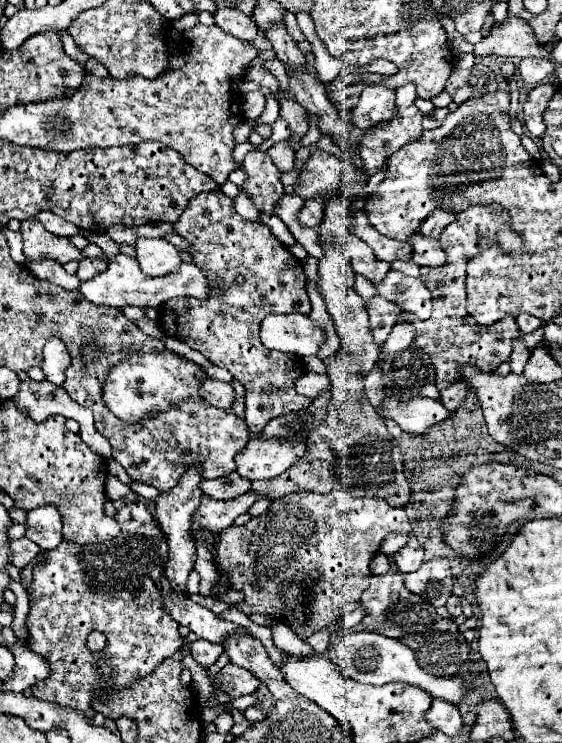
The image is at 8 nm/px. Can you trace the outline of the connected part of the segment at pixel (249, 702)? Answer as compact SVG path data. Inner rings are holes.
M254 692L254 694L249 694L246 696L241 696L238 698L234 698L232 700L232 707L235 710L243 712L249 706L252 706L257 701L258 692Z

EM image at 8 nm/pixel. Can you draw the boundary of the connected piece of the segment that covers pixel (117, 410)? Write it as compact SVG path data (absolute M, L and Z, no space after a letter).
M130 354L126 360L116 364L106 382L102 384L102 394L106 406L126 422L134 422L146 416L150 410L166 410L172 404L190 398L194 394L202 394L214 408L232 408L236 402L236 392L226 382L210 380L204 374L204 382L200 384L202 368L186 358L176 354Z

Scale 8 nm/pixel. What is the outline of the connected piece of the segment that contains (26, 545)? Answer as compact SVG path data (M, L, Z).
M28 538L12 540L10 548L12 548L12 564L14 564L16 568L20 568L20 570L26 568L26 566L38 556L38 552L40 552L38 544L34 544L34 542L28 540Z

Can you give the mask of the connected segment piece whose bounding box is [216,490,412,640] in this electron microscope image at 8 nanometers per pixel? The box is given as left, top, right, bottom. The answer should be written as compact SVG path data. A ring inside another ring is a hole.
M334 490L334 492L330 492L330 494L300 492L300 494L288 494L288 496L284 496L284 498L272 500L272 502L270 502L270 508L268 508L262 516L252 518L252 520L246 522L244 526L228 526L228 528L220 534L220 538L218 538L218 542L216 542L216 564L220 564L220 568L224 568L224 572L228 572L228 584L230 584L234 590L238 590L238 592L244 594L244 600L242 600L240 604L236 604L238 610L242 610L244 614L256 612L256 614L272 616L272 618L276 618L276 620L280 620L280 622L290 624L290 628L296 632L296 636L298 636L300 640L308 640L314 632L318 632L318 630L330 626L338 616L344 616L344 614L348 614L348 612L352 612L352 610L358 608L358 600L360 600L362 592L370 586L370 578L372 578L372 574L370 574L370 560L372 560L374 554L380 550L380 542L382 542L388 534L410 534L410 532L412 532L412 526L410 526L410 520L408 520L408 516L406 516L406 510L404 510L404 508L392 508L392 506L388 506L384 500L370 500L370 502L366 502L366 498L354 498L354 496L350 496L350 494L342 492L342 490ZM310 572L318 572L320 576L318 576L318 578L312 578L310 584L302 584L302 586L304 586L306 602L304 602L304 608L302 608L302 612L304 612L304 622L300 622L300 620L294 618L292 610L286 608L286 604L282 602L282 598L280 598L280 586L282 586L284 582L294 582L296 578L300 578L300 582L306 582L306 578L308 578Z

